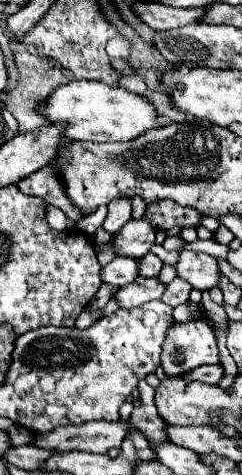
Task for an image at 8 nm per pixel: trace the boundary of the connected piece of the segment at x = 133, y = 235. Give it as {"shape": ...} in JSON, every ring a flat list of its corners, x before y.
{"shape":[[131,219,127,221,111,239,113,253,141,259,145,253,149,253,151,245,155,243,155,227,147,219]]}

